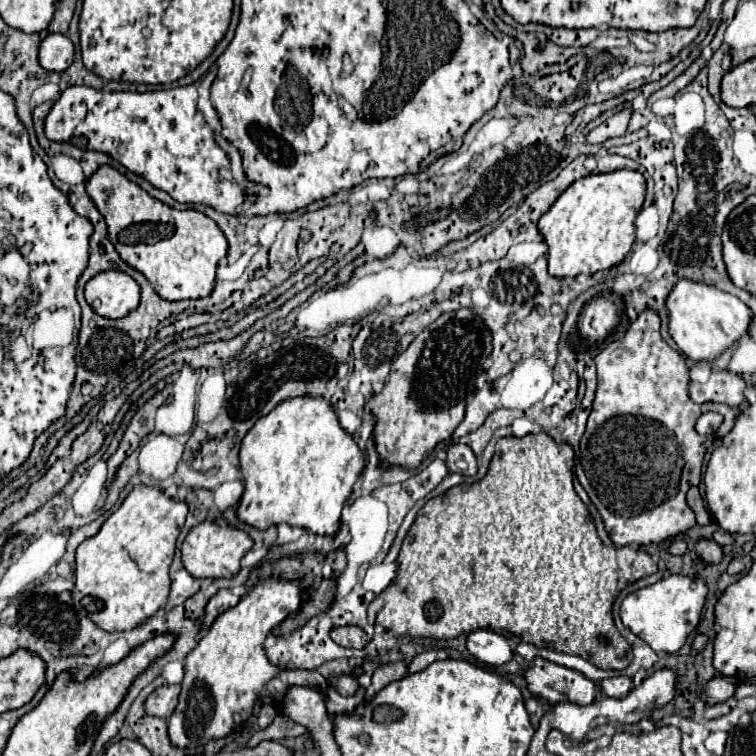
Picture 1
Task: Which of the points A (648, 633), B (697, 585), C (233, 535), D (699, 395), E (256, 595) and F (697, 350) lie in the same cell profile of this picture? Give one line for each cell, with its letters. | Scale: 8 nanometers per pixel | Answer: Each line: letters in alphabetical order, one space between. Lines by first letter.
A B
C
D
E
F

